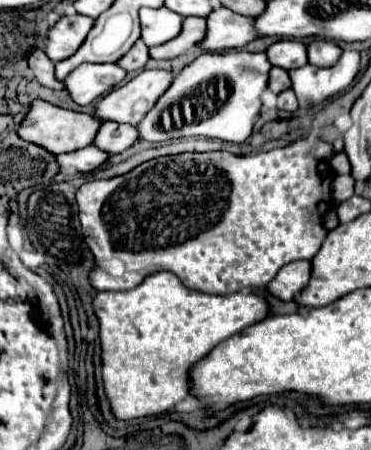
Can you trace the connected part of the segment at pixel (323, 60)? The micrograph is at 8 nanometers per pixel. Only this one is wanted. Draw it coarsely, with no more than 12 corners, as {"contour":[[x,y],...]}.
{"contour":[[330,40],[308,44],[308,62],[334,66],[342,48]]}

